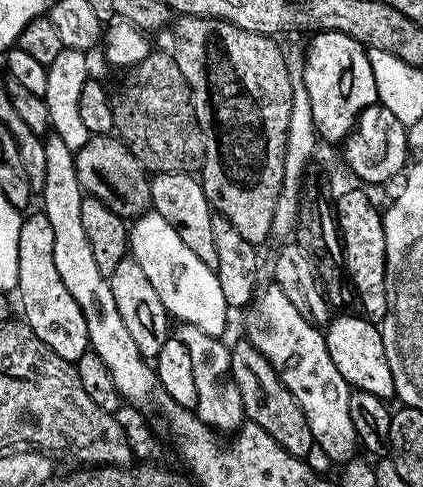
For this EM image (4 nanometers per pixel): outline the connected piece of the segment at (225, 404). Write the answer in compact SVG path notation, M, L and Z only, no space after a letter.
M178 323L176 337L184 345L184 349L188 349L188 358L192 361L198 419L215 432L237 432L244 422L244 412L240 389L230 372L230 347L222 344L223 340L219 336L204 333L202 329L196 329L196 325L191 323Z

